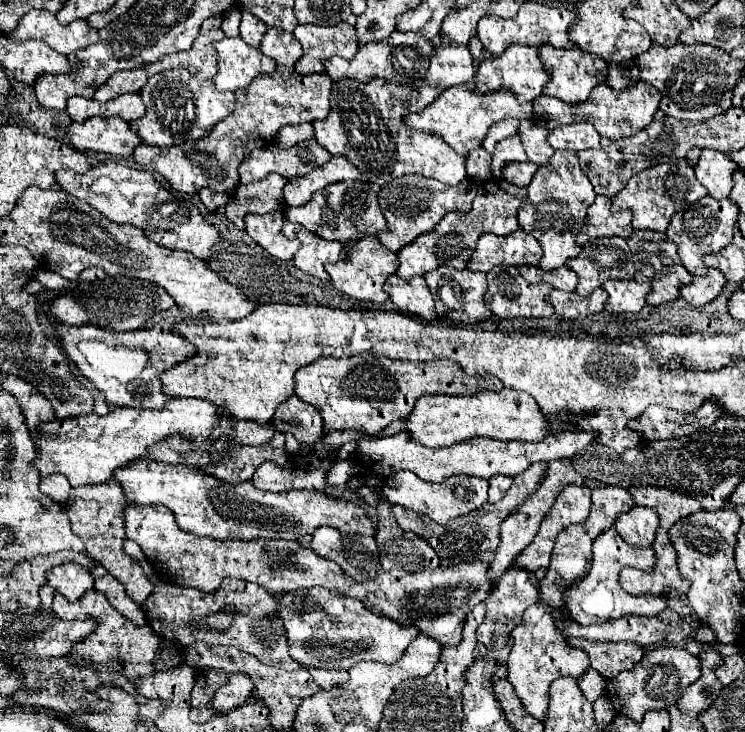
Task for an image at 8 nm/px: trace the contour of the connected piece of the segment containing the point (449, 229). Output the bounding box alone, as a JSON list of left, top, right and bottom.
[396,179,526,281]

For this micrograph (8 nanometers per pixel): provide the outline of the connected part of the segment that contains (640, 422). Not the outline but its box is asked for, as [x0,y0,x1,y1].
[628,401,724,441]

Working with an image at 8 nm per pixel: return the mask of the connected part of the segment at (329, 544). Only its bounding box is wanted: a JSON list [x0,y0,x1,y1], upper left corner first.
[312,527,380,581]

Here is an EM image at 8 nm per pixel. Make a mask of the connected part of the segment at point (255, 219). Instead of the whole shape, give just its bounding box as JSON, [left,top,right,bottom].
[246,213,300,261]

